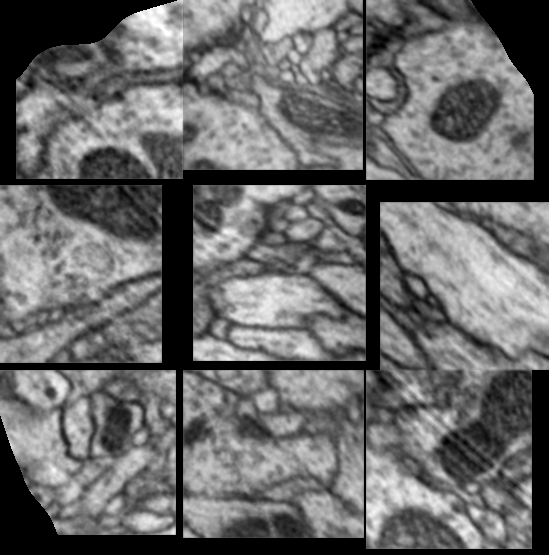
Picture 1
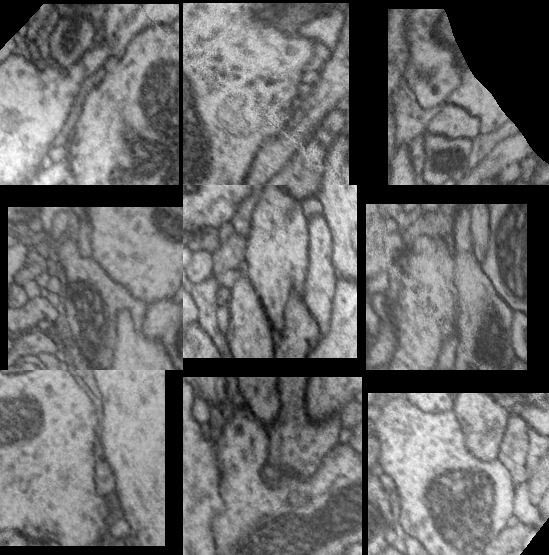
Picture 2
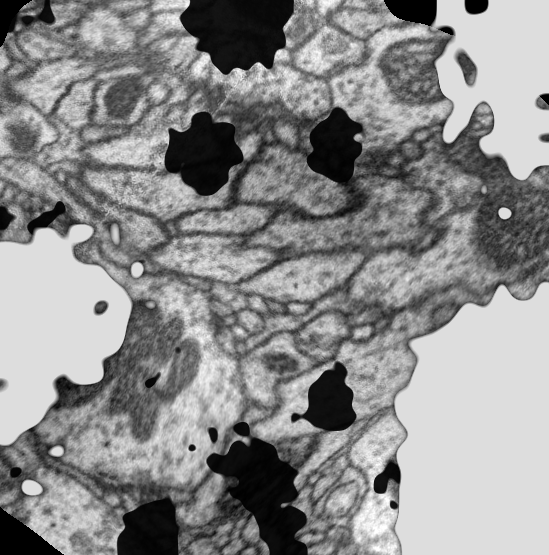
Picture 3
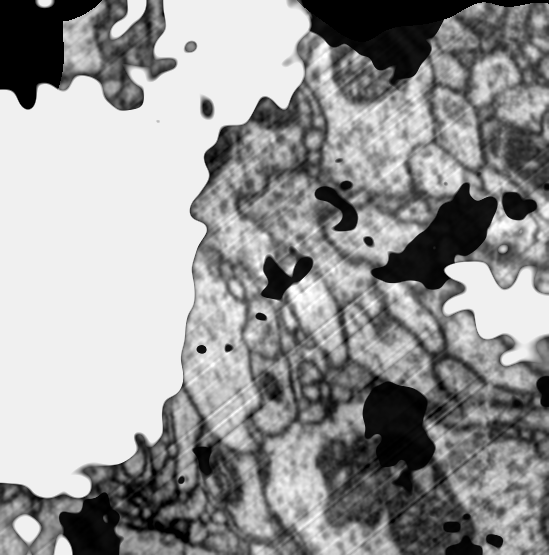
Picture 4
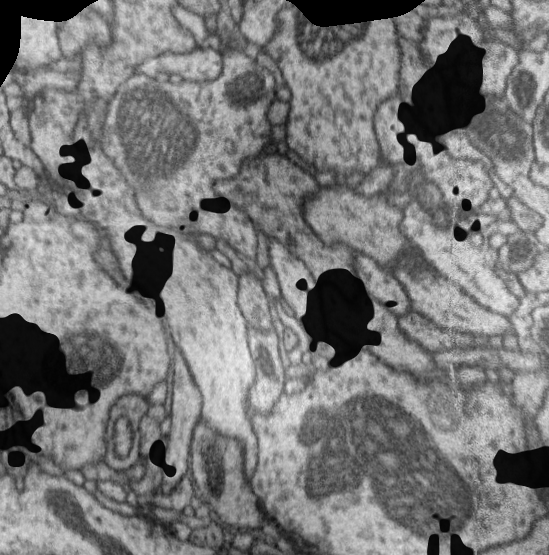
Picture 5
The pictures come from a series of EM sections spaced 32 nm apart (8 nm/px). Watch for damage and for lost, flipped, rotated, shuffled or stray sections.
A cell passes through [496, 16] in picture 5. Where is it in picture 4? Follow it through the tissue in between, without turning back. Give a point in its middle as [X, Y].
[532, 54]

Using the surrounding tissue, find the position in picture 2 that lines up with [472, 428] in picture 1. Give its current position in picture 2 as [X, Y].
[323, 507]

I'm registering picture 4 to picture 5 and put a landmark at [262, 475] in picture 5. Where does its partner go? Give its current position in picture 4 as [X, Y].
[279, 491]

